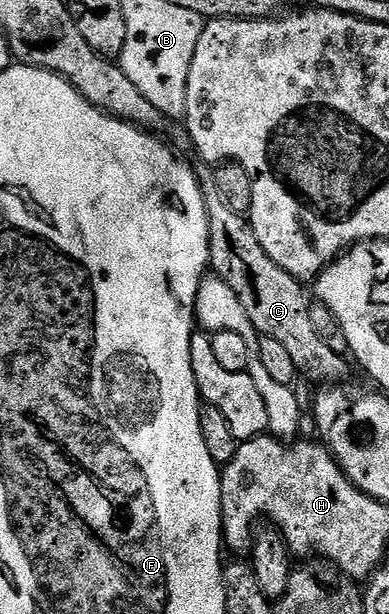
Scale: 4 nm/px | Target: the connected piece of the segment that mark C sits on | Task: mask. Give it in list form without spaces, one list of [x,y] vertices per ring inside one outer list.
[[[201,166],[196,169],[197,178],[201,181],[201,193],[205,195],[205,209],[209,215],[209,262],[216,279],[227,282],[231,290],[235,290],[235,298],[247,310],[247,318],[255,326],[261,336],[276,338],[290,352],[295,361],[298,373],[309,380],[318,380],[318,385],[333,386],[344,381],[349,372],[350,361],[345,356],[335,354],[319,334],[315,334],[315,326],[311,322],[311,296],[305,293],[306,285],[297,280],[283,266],[275,266],[271,258],[267,258],[267,250],[259,246],[259,238],[255,238],[255,230],[242,213],[231,210],[231,206],[217,189],[213,177],[214,169]]]

